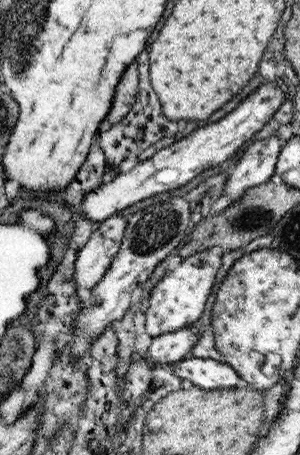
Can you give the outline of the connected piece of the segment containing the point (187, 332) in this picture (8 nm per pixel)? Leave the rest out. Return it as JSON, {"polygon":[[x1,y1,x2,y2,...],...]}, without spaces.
{"polygon":[[195,326,164,333,152,338,152,343,147,349,145,360,157,367,161,365,176,364,184,360,198,342,200,330]]}

